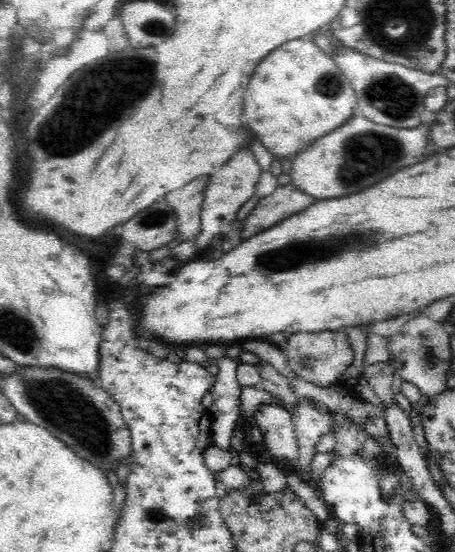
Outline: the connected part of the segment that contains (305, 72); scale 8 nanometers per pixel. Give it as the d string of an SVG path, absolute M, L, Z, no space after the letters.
M293 39L273 49L254 73L244 93L244 117L273 156L294 161L300 150L353 116L358 98L351 81L313 39Z

